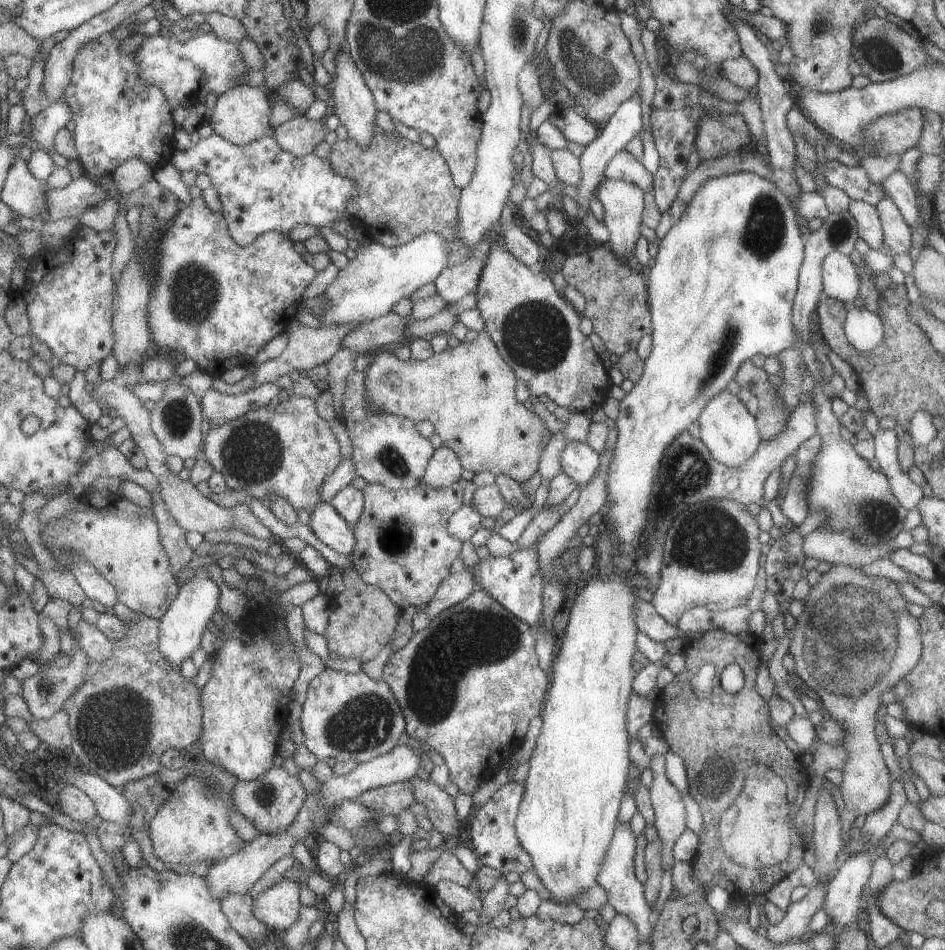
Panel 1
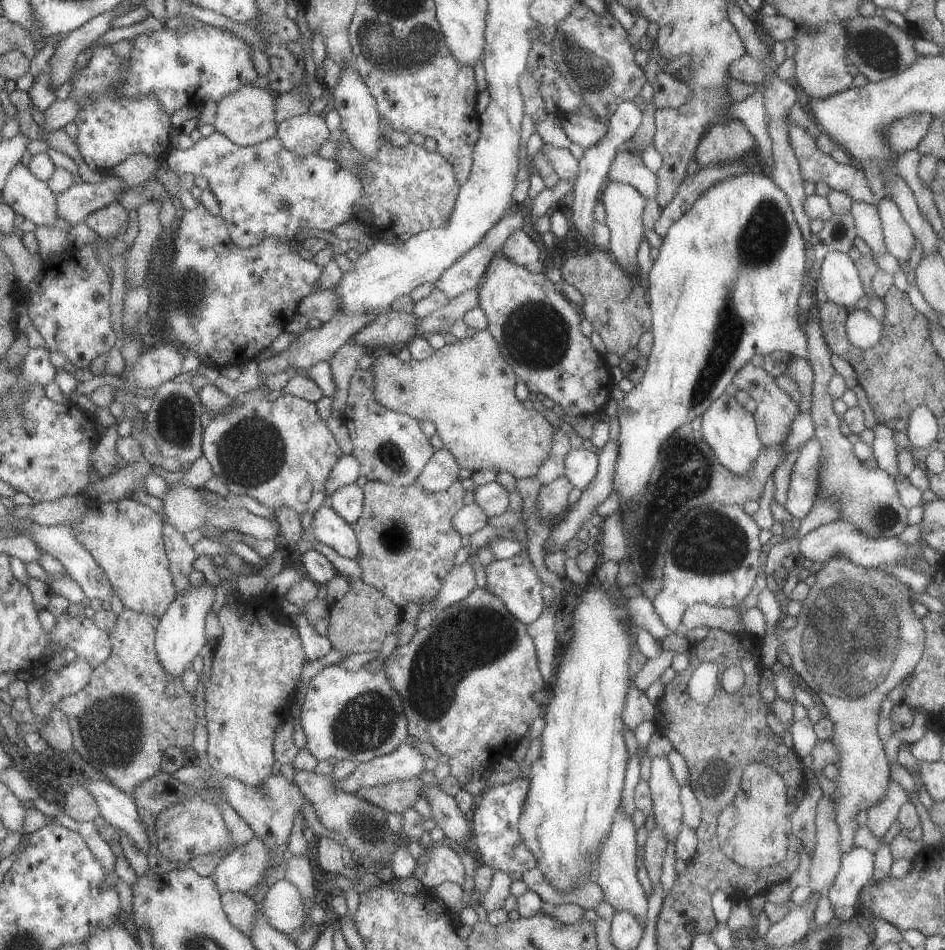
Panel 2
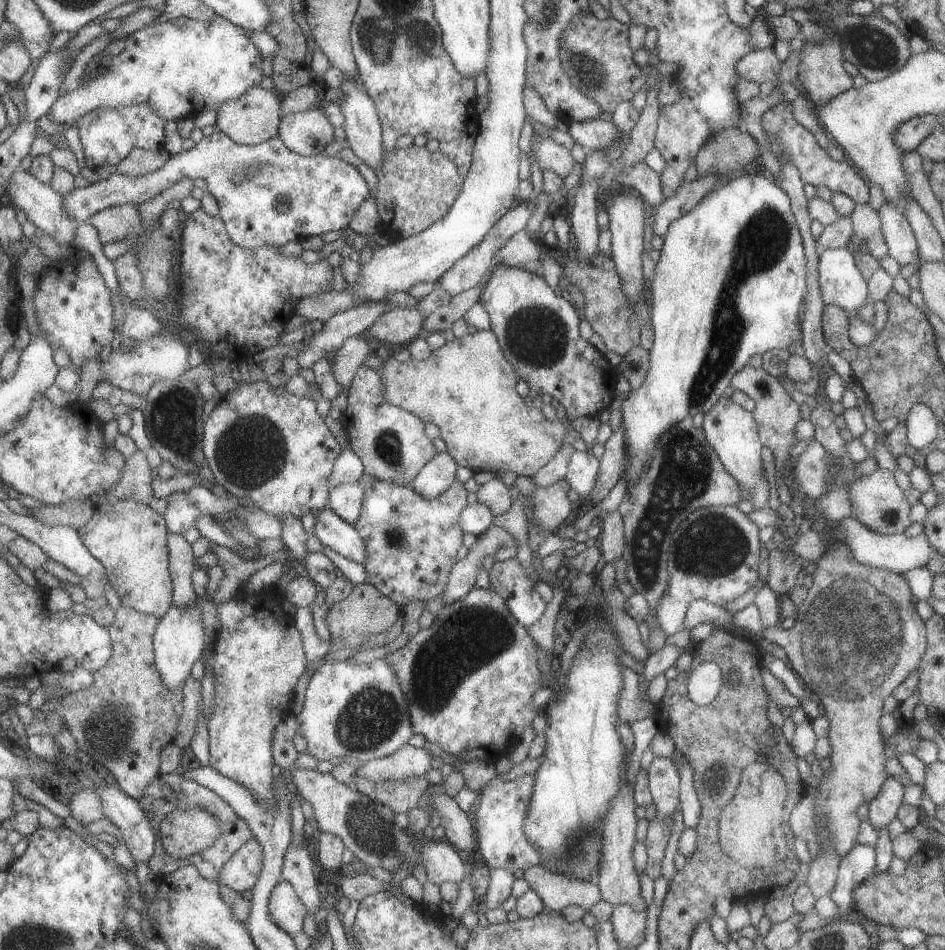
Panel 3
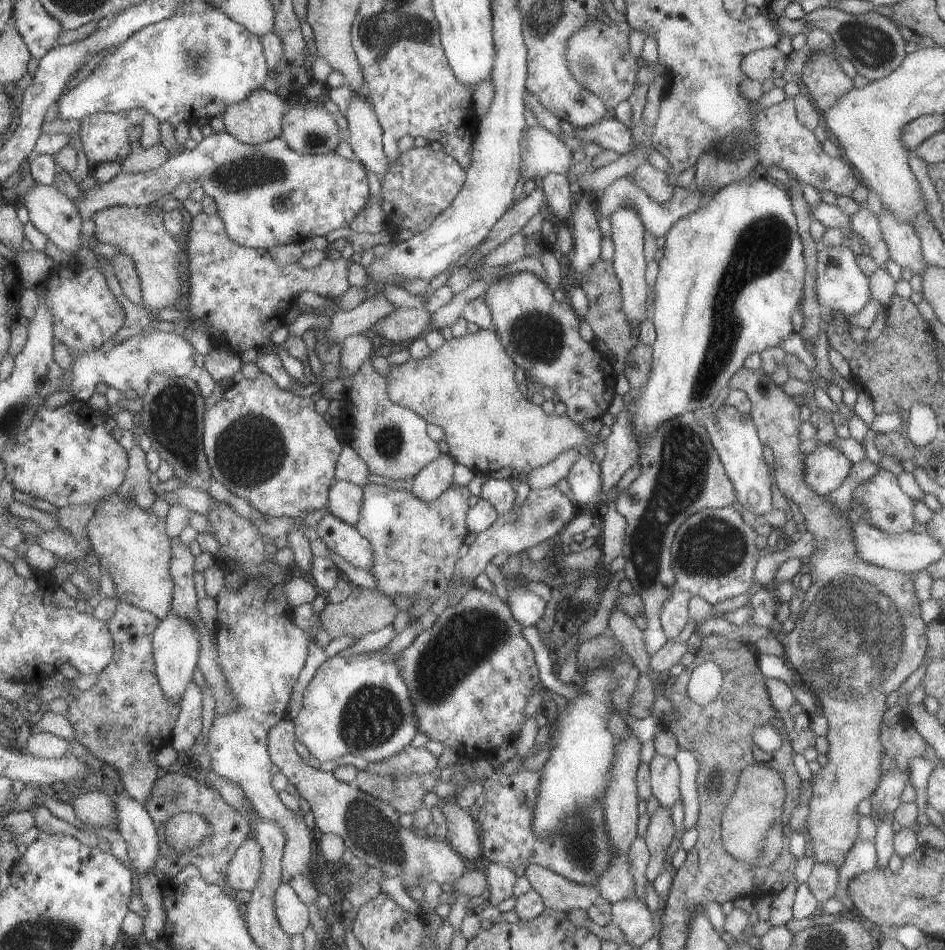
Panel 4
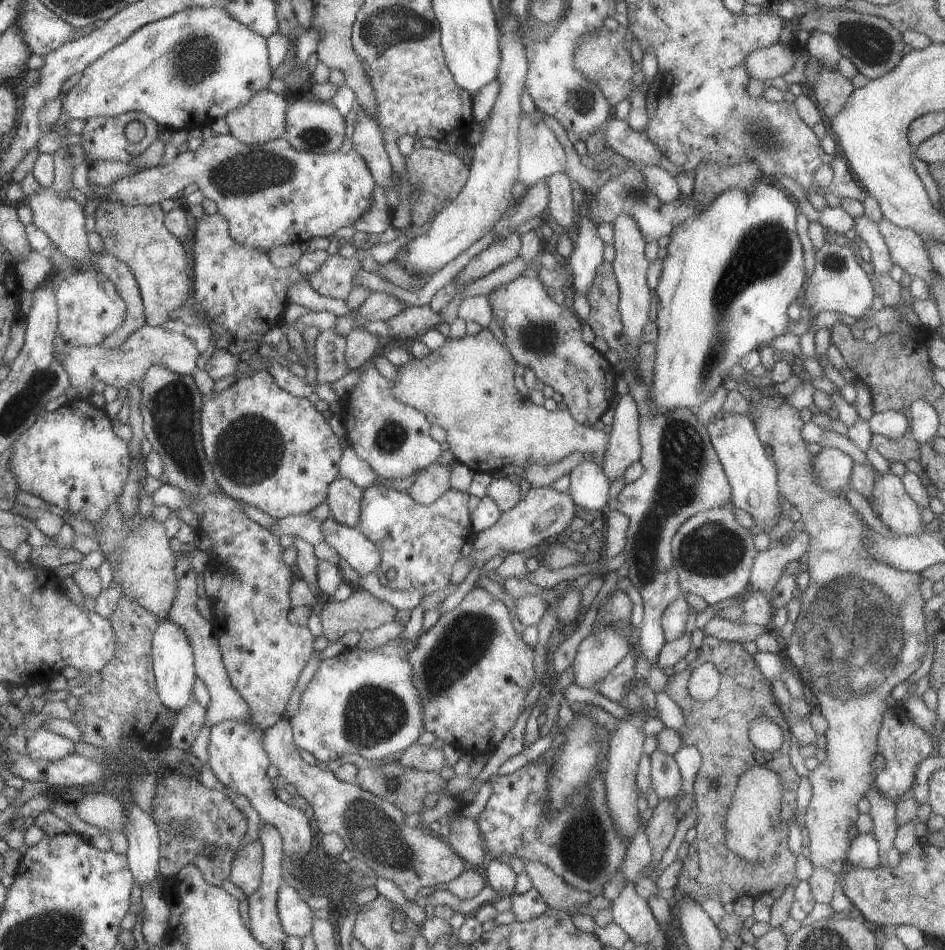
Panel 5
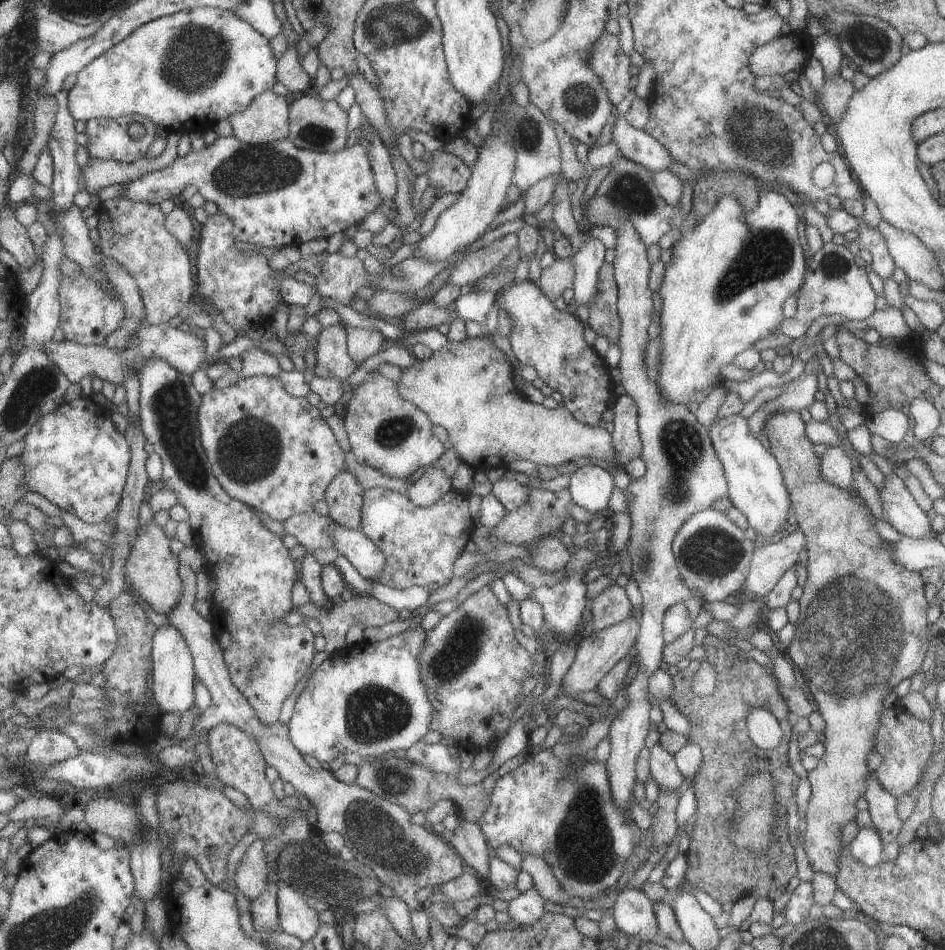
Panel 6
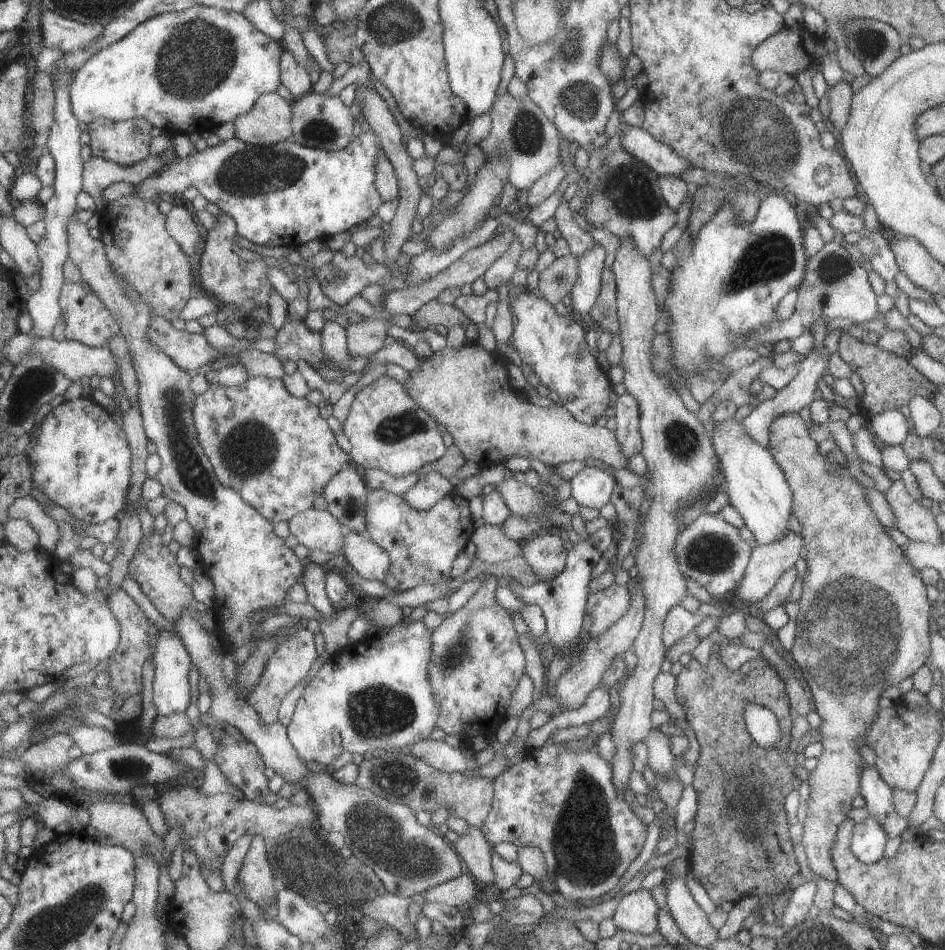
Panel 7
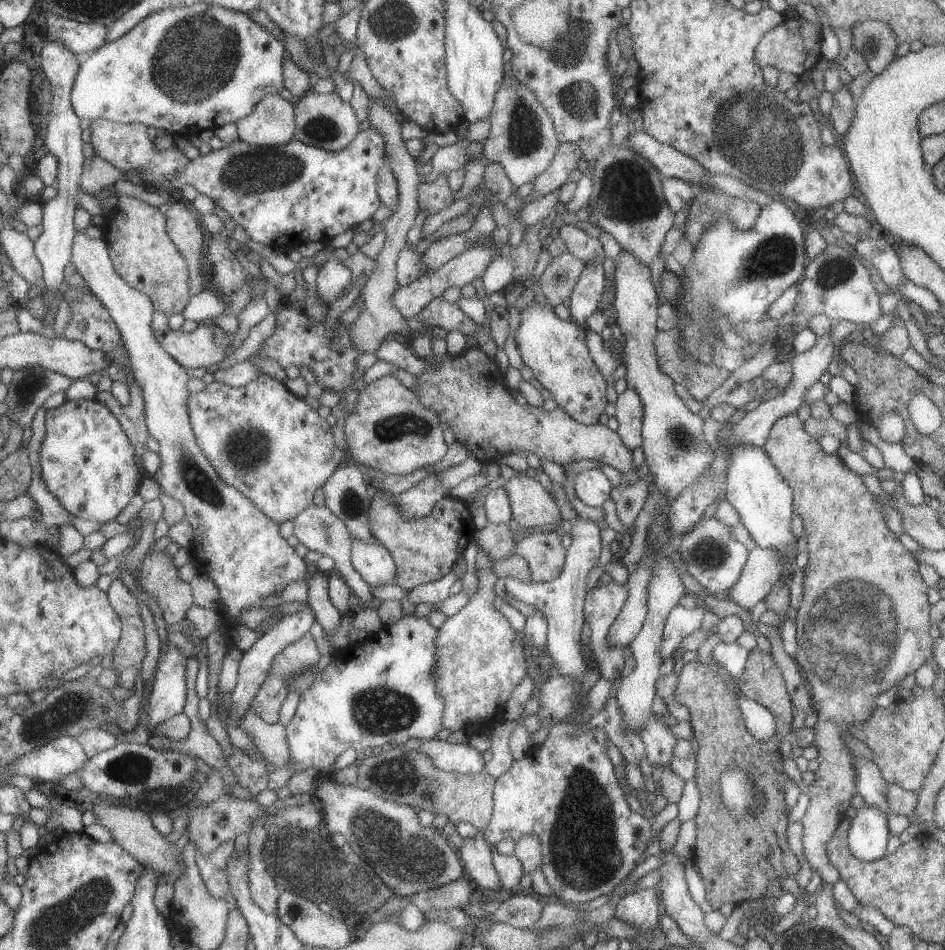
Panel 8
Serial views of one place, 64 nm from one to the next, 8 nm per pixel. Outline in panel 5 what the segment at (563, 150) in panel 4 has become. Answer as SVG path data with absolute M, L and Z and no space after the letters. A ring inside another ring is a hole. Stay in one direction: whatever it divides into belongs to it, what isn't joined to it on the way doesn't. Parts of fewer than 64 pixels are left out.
M536 108L522 120L521 179L524 186L532 186L541 180L566 170L566 155L561 142L542 120L542 112Z

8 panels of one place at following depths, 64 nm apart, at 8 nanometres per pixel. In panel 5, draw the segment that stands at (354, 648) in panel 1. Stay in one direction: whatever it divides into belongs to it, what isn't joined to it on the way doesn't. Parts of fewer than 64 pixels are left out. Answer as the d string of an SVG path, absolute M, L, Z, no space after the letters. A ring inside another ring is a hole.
M356 587L345 601L326 599L320 618L323 634L331 639L333 647L335 643L339 645L349 632L374 630L396 620L398 608L374 593Z

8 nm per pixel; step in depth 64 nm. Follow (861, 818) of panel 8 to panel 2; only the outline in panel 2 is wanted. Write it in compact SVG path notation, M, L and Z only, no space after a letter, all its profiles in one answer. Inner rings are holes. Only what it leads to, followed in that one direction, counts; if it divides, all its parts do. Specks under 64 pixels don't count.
M853 847L848 853L842 854L841 866L838 875L829 889L827 898L830 900L835 921L850 921L854 916L861 914L859 893L870 882L873 876L874 852L864 847Z

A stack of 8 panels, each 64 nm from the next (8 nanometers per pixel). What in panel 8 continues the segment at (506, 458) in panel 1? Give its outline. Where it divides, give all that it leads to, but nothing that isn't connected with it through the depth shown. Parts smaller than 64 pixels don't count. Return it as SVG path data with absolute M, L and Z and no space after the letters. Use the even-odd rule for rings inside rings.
M479 346L469 348L462 356L451 357L440 368L430 368L428 372L418 376L416 381L418 387L415 391L420 396L422 404L425 404L426 408L434 408L438 416L441 416L442 422L450 424L457 441L468 449L470 456L476 456L482 464L492 463L498 455L518 455L518 452L530 452L536 454L540 460L546 458L546 460L560 465L566 465L575 460L594 458L598 462L616 468L620 473L630 472L635 468L630 449L626 448L618 433L606 425L599 422L593 425L580 424L570 418L560 407L547 411L528 403L521 406L516 400L512 400L504 388L502 374L498 372L498 368L490 362L488 355L480 350ZM482 368L486 368L488 372L482 374Z

